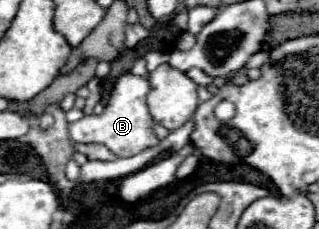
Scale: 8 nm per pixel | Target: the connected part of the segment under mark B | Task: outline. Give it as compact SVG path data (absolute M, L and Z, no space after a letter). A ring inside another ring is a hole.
M131 73L121 75L115 83L115 89L107 101L103 115L89 115L75 123L69 123L69 139L73 143L101 143L109 147L117 157L131 157L147 147L155 147L159 139L151 131L153 117L147 109L147 93L149 81L145 77L137 77Z

